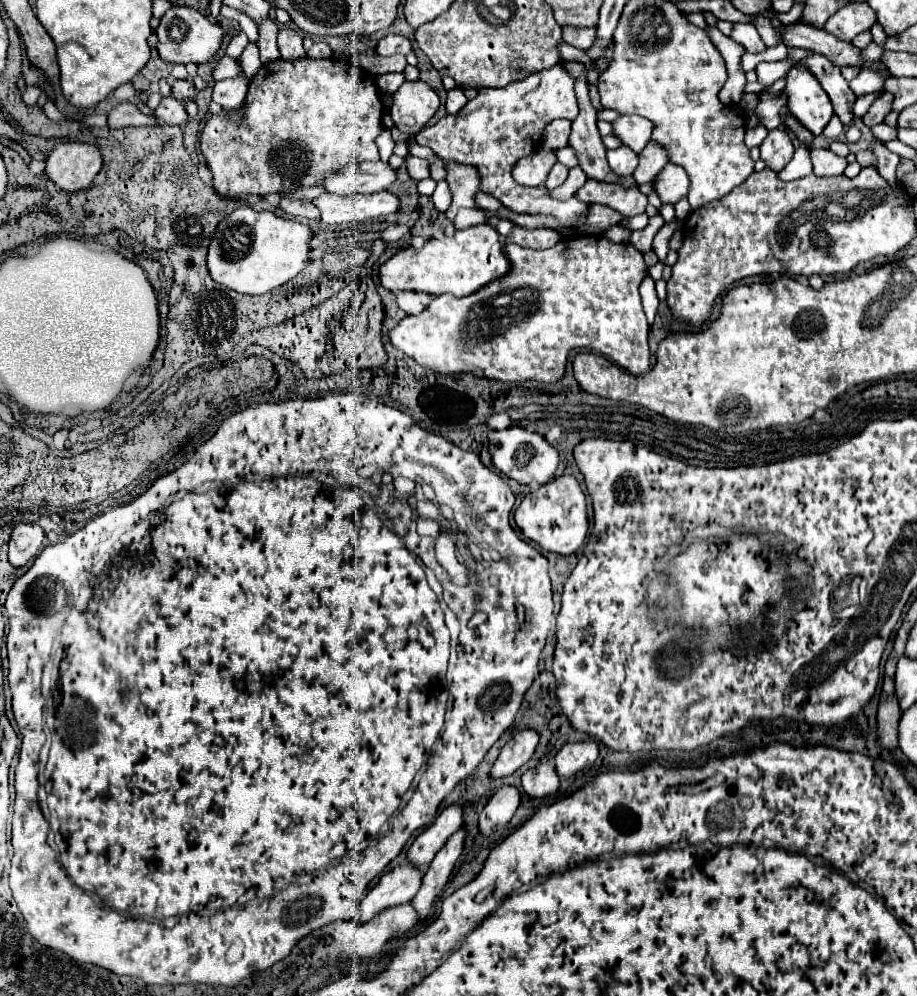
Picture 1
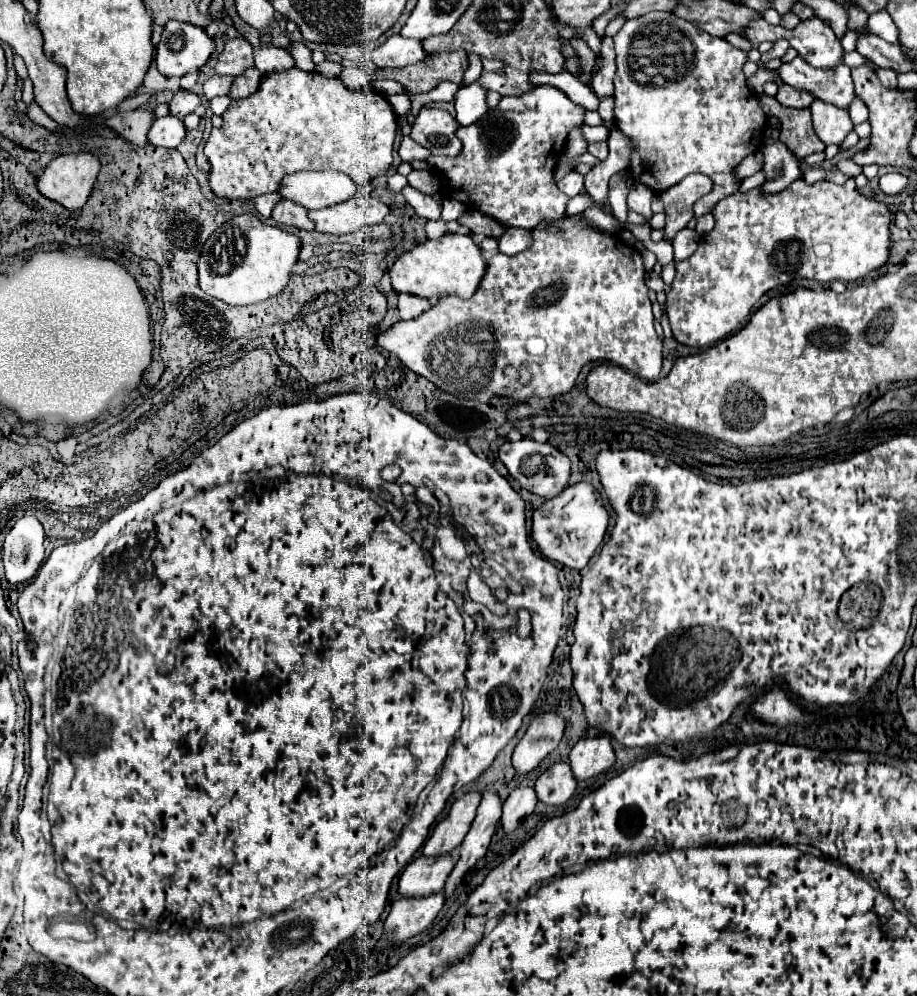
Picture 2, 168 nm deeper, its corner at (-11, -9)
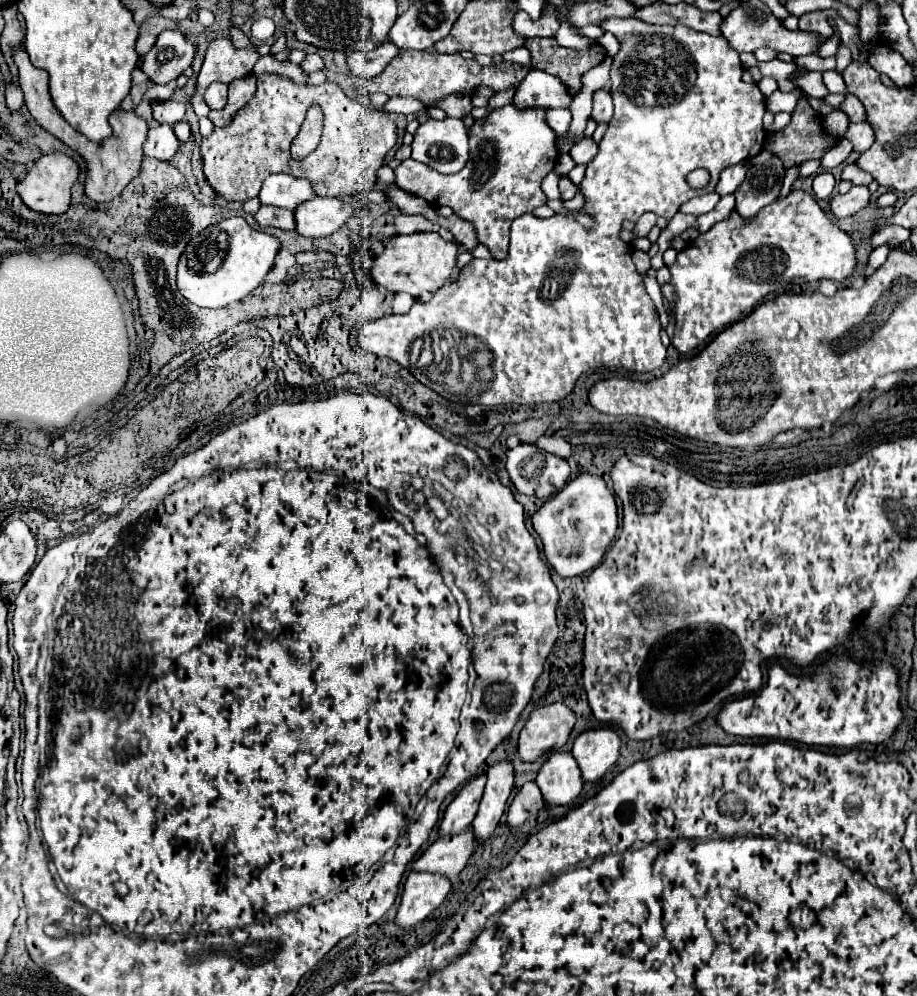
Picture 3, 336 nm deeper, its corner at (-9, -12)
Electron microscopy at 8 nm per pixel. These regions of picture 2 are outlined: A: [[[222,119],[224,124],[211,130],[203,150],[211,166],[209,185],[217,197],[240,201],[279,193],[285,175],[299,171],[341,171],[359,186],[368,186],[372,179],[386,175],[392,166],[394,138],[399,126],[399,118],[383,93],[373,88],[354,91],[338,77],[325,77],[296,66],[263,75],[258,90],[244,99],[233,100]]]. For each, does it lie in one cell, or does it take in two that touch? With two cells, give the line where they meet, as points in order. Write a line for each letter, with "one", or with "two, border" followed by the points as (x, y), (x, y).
A: one

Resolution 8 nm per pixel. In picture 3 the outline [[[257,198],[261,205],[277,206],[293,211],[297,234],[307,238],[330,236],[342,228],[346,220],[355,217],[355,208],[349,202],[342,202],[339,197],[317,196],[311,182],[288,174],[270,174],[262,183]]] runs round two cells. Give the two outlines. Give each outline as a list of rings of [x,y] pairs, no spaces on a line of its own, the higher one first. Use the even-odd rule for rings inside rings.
[[[275,173],[264,180],[257,198],[261,205],[293,211],[296,206],[315,198],[316,195],[311,182],[288,174]]]
[[[315,196],[311,200],[302,202],[293,210],[295,219],[295,230],[297,234],[307,238],[320,238],[330,236],[346,224],[346,220],[355,217],[355,208],[349,202],[342,202],[339,197]]]

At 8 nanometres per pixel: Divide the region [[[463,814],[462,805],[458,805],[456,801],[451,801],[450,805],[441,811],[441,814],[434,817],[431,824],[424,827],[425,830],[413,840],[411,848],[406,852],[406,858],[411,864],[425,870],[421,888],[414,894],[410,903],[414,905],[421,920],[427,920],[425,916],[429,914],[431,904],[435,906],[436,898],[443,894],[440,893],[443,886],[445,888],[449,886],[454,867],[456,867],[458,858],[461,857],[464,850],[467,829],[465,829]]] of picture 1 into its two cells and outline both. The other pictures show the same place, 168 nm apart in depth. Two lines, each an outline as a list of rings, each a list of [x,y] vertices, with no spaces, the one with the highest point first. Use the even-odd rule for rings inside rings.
[[[451,801],[441,814],[434,817],[431,824],[413,840],[411,848],[407,850],[407,859],[419,869],[428,869],[429,863],[439,853],[448,838],[460,830],[464,825],[462,805]]]
[[[465,825],[460,826],[460,830],[448,838],[433,861],[429,863],[428,869],[424,871],[421,888],[414,894],[410,903],[414,905],[421,920],[427,920],[425,916],[429,914],[431,904],[435,906],[436,898],[443,894],[440,893],[443,886],[445,888],[449,886],[454,867],[464,850],[466,834]]]

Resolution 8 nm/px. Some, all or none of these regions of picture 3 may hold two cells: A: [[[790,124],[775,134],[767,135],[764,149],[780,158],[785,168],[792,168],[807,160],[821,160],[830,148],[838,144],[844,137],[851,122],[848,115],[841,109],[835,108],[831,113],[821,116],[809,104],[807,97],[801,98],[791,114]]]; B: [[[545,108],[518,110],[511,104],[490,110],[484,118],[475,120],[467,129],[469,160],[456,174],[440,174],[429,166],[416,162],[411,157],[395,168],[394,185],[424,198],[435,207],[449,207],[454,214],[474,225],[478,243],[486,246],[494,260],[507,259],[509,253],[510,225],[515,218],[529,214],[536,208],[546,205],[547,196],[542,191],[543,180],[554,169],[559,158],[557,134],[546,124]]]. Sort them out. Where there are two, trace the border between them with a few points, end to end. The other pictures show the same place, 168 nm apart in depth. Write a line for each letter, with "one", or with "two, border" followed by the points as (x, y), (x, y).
A: two, border (823, 116), (823, 127), (838, 139)
B: one

